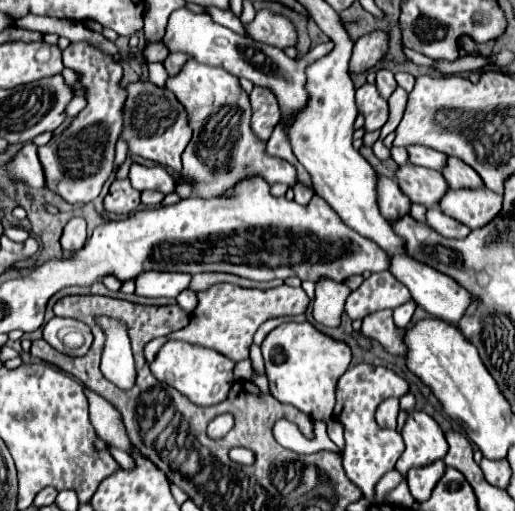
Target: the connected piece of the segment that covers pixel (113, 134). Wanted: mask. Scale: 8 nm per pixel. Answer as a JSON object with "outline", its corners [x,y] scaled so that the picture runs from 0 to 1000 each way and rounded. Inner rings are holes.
{"outline":[[[175,82],[136,86],[128,98],[120,98],[120,114],[124,114],[124,129],[144,137],[155,149],[151,160],[167,176],[167,196],[163,196],[163,188],[144,188],[140,192],[140,200],[128,211],[124,247],[132,247],[132,239],[144,227],[148,231],[140,235],[140,243],[120,262],[105,266],[89,286],[74,290],[74,301],[78,301],[78,317],[85,325],[89,364],[101,376],[109,376],[113,384],[120,384],[136,399],[167,399],[167,395],[179,395],[194,380],[202,356],[217,341],[221,286],[225,286],[225,278],[233,270],[233,258],[237,258],[237,211],[241,211],[241,200],[245,200],[245,176],[233,168],[233,160],[237,160],[237,129],[214,106],[202,106],[194,94],[179,90]]]}

